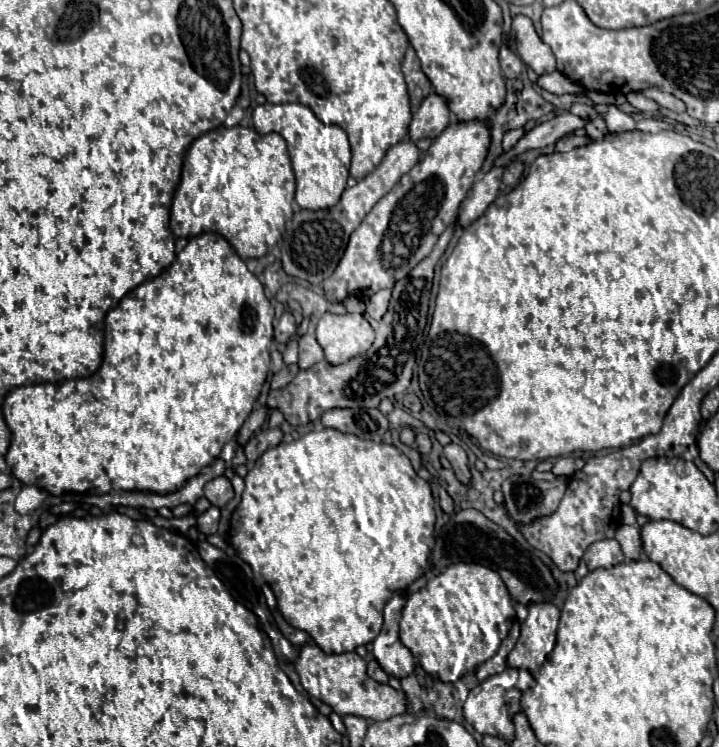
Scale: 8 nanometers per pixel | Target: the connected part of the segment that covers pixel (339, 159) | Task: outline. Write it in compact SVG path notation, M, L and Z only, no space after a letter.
M262 104L254 108L254 128L260 134L278 132L286 144L296 176L296 202L304 210L332 208L346 190L350 168L350 144L340 126L322 124L308 106L302 104Z

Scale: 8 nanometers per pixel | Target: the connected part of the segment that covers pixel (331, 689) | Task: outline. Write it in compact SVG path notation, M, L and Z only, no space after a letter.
M308 642L298 648L298 658L294 662L294 670L298 672L302 686L310 696L332 706L332 710L338 716L356 714L356 716L362 716L368 720L384 720L384 718L392 718L396 714L406 712L404 692L398 692L398 690L390 688L388 684L374 682L366 674L366 662L356 652L344 652L344 670L340 668L340 658L342 656L324 654L314 642Z

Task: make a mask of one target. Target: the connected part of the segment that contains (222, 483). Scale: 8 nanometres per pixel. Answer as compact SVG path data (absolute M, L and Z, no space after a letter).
M220 476L220 478L210 480L210 482L204 486L204 496L210 500L212 506L224 508L224 506L234 498L234 490L232 490L230 480L224 478L224 476Z

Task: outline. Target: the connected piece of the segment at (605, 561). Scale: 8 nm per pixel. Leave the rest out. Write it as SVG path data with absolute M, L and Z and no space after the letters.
M600 540L600 542L594 542L592 546L588 546L588 550L584 552L584 562L586 562L588 570L610 568L614 564L624 562L624 554L616 540Z

